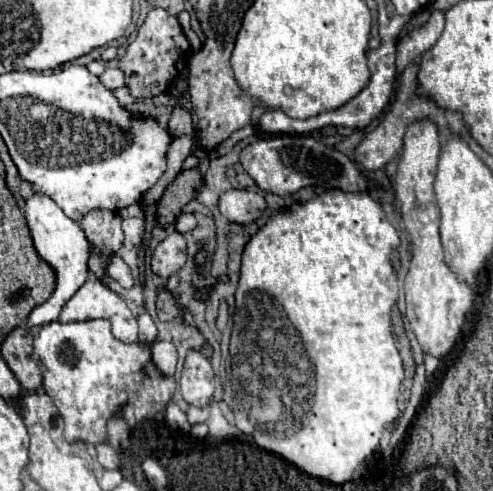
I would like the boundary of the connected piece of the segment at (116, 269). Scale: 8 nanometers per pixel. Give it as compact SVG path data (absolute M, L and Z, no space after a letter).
M115 257L111 261L111 267L109 267L109 277L115 279L119 285L123 285L125 289L131 289L133 287L133 277L131 277L131 269L119 259Z

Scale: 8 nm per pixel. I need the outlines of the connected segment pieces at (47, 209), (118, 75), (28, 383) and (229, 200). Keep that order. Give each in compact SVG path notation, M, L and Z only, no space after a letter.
M33 193L27 199L25 219L27 219L27 225L31 229L31 237L33 237L37 253L53 267L53 271L57 275L57 287L55 287L51 299L45 301L45 303L41 303L41 305L37 305L29 313L29 317L27 317L29 327L41 327L41 325L47 325L47 323L55 321L57 315L59 315L59 311L63 309L63 303L67 303L67 299L71 299L71 295L87 281L87 277L89 277L87 259L89 259L91 245L87 243L87 237L83 235L79 223L75 223L73 219L69 219L57 207L57 203L53 199L49 199L47 195Z
M107 67L99 79L101 79L101 83L103 83L107 89L111 89L111 91L117 89L117 87L125 87L125 83L123 83L125 75L123 75L123 71L119 71L117 67Z
M25 325L5 337L1 355L25 391L37 391L41 387L41 371L33 361L33 333Z
M231 189L221 195L219 209L221 213L239 225L249 225L261 217L267 203L263 195L247 191L247 189Z

